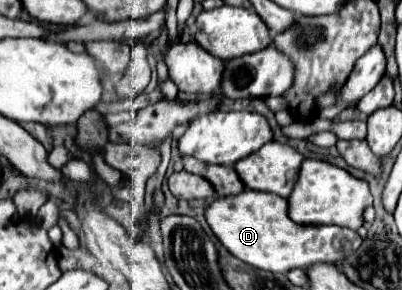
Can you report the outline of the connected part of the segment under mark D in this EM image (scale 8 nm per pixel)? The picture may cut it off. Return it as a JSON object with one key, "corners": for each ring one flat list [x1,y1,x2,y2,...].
{"corners":[[250,189,240,195,214,199,206,209,206,221,234,257,272,273,288,273,294,267,306,269,316,263,338,263,352,255,362,243,362,237,346,227,294,223,284,197]]}

